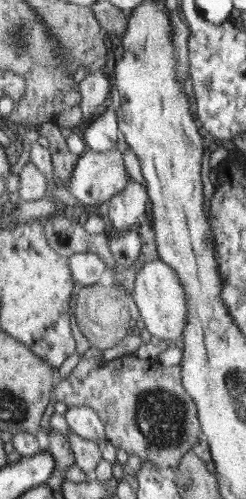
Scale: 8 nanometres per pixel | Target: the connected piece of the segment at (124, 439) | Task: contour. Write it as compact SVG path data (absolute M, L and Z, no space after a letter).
M90 346L68 377L54 386L54 401L94 409L105 426L105 439L167 472L180 466L184 453L198 444L201 424L196 403L183 387L181 365L164 367L157 356L156 362L136 355L106 360Z

